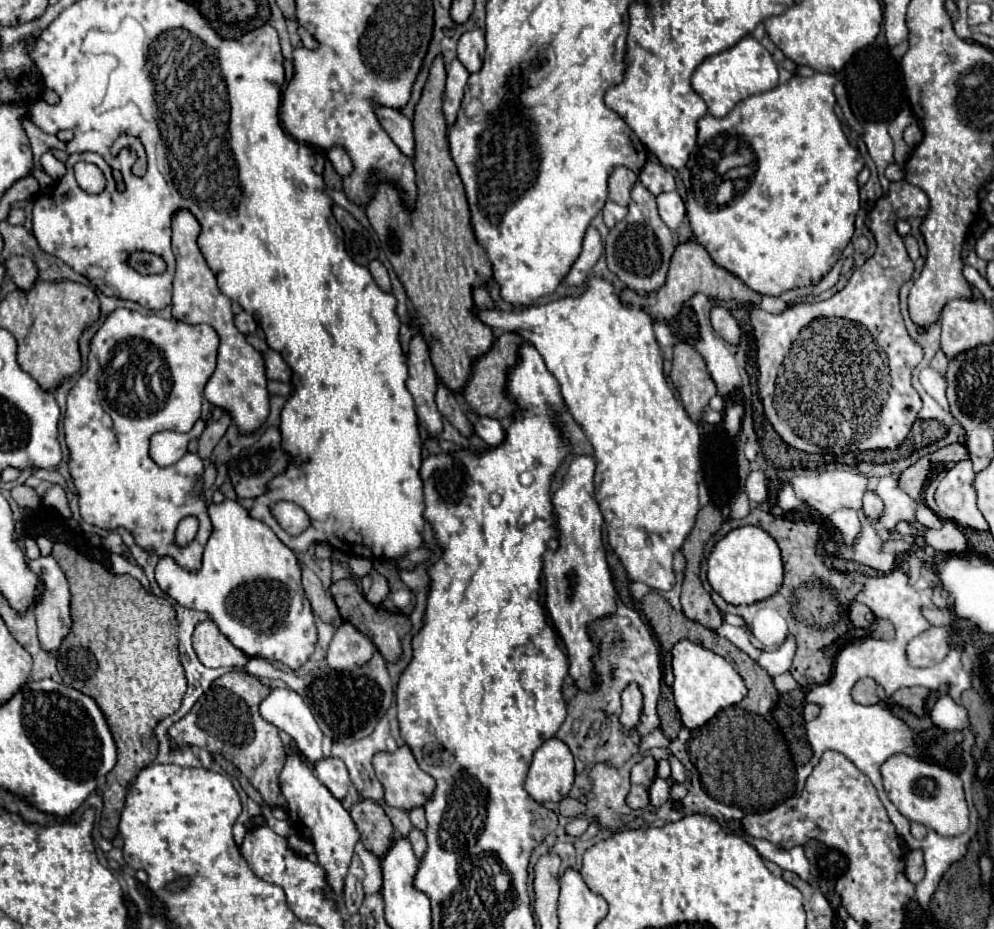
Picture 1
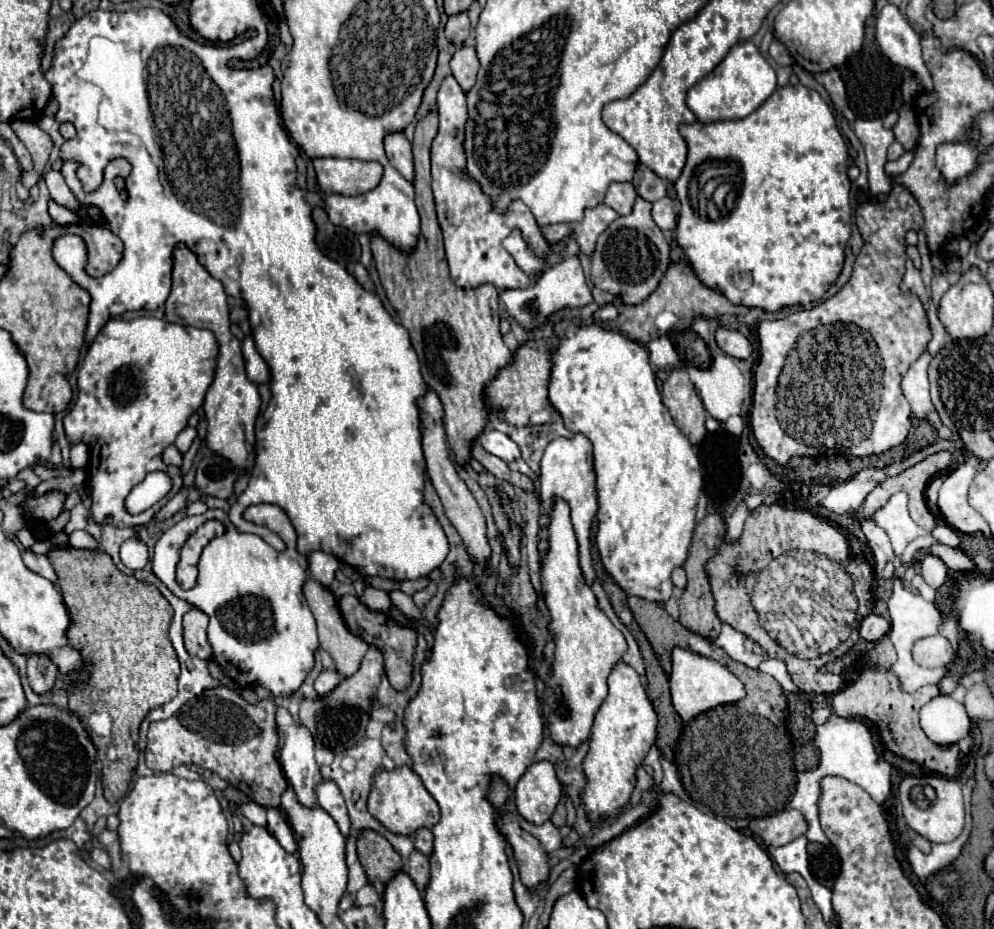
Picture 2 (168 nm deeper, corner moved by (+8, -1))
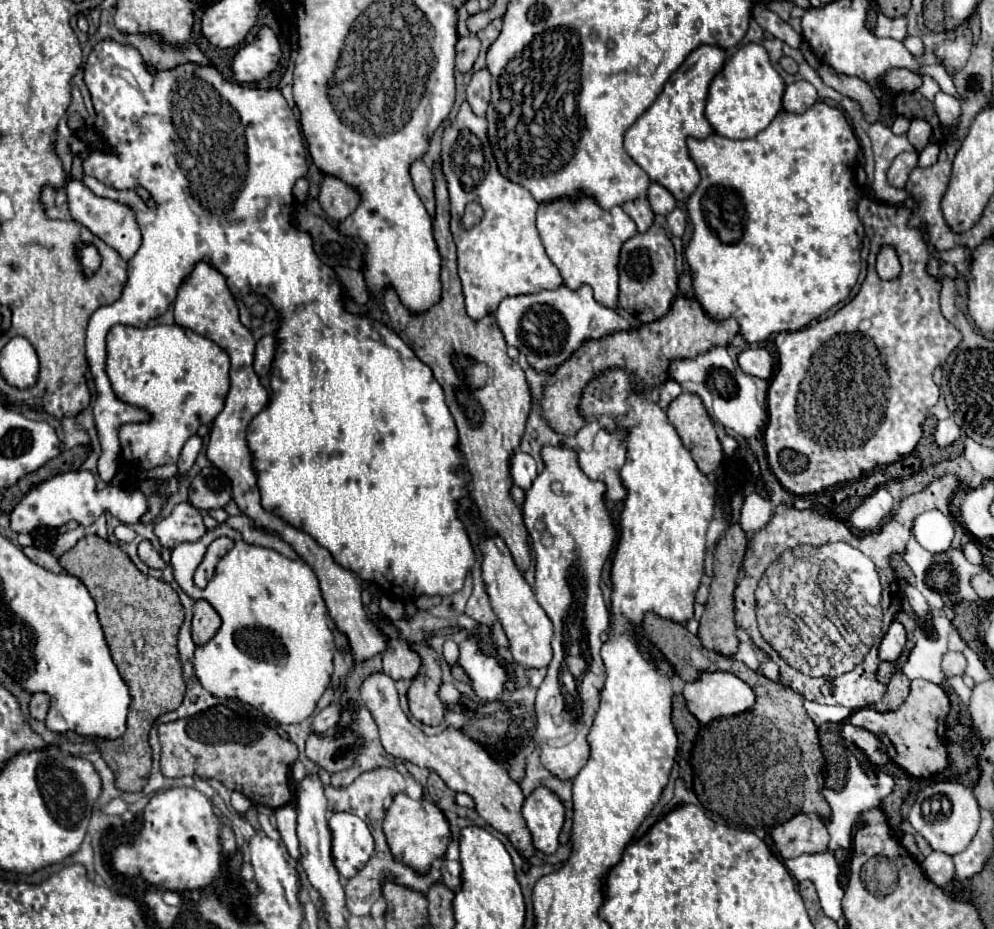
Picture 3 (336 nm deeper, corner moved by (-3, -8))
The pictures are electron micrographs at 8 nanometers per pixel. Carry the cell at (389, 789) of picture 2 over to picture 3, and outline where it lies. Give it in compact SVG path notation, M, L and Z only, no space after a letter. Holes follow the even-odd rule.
M404 792L394 796L390 808L384 814L384 834L392 854L416 870L428 870L436 858L446 854L450 842L450 826L442 810L432 800L428 800L428 796L412 800Z

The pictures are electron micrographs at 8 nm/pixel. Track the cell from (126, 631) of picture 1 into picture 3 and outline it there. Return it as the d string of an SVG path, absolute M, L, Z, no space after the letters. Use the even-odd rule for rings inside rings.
M98 536L82 538L72 550L64 552L58 562L68 574L80 578L92 594L104 638L112 650L112 660L130 690L132 702L126 732L122 736L124 754L104 756L114 770L116 788L122 792L140 792L146 786L152 768L148 732L160 714L172 712L180 706L186 692L176 650L178 630L184 622L184 608L170 584L144 576L118 544L110 544Z

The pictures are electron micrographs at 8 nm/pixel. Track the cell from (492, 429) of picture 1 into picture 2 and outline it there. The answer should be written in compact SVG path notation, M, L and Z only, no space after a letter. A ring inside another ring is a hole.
M485 429L479 437L479 443L483 445L485 451L489 451L491 455L503 459L505 463L511 463L515 459L521 457L521 451L517 447L517 443L513 443L505 433L495 431L495 429Z

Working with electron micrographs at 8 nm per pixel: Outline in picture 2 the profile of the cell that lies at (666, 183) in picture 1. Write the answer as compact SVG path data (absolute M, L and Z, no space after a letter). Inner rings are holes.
M641 163L635 171L633 185L637 194L649 203L663 199L667 194L666 182Z

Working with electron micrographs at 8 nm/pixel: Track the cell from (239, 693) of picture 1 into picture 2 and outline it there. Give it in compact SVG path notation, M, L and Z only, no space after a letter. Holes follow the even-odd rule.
M215 687L205 691L203 695L191 699L185 703L173 717L165 721L155 721L149 727L147 733L147 749L145 749L145 765L151 771L171 771L177 765L199 765L213 773L217 773L221 779L225 779L229 785L243 791L251 801L263 805L263 807L279 807L281 795L287 789L287 779L281 771L279 759L277 759L277 725L275 725L275 705L269 697L267 701L261 701L257 705L249 705L239 693L231 691L229 687Z

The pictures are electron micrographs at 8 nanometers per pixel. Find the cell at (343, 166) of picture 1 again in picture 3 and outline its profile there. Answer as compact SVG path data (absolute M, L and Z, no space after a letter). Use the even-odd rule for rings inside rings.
M324 176L318 202L338 229L340 220L352 214L352 210L356 210L356 206L360 204L360 192L354 186L348 186L342 178Z

